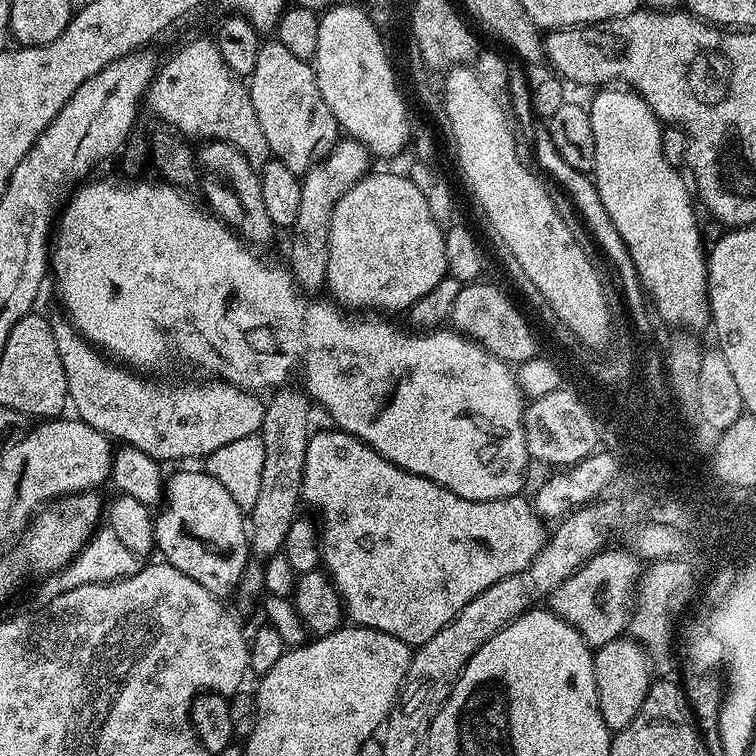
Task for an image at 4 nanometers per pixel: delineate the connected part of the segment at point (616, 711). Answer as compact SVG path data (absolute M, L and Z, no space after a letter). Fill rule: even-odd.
M621 638L606 642L595 649L594 682L598 690L598 706L602 710L602 718L608 731L615 734L634 722L634 714L642 706L648 689L654 683L654 673L648 662L648 653L644 647L631 638Z

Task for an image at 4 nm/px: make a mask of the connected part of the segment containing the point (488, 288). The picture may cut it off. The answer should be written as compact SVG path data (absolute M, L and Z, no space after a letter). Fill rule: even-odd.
M470 282L461 287L451 308L451 325L483 345L504 363L518 366L522 361L539 355L540 348L536 336L525 316L498 287L480 283Z

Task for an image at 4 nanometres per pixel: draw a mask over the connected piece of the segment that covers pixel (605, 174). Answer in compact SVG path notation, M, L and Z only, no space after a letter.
M608 86L597 92L600 93L593 98L592 104L590 103L588 117L594 126L594 179L602 203L628 247L630 258L636 263L637 274L641 278L644 292L654 305L655 315L660 315L668 324L677 324L675 327L680 330L704 327L707 329L710 324L710 260L706 255L706 244L704 248L704 240L700 237L700 224L696 221L696 212L692 209L693 193L686 180L684 185L684 180L680 177L681 169L666 162L662 154L661 121L639 93L627 87Z

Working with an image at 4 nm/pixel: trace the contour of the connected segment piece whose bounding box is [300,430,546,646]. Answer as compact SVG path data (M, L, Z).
M331 430L332 432L313 431L308 437L306 446L306 456L304 458L304 477L300 482L300 495L305 505L309 504L312 508L320 511L318 515L318 535L320 538L320 559L322 568L336 585L336 593L339 594L341 601L346 609L346 616L353 625L361 628L377 628L386 634L394 634L402 642L410 646L419 646L438 630L442 630L454 619L482 590L494 586L502 578L510 574L518 574L530 566L530 562L544 548L546 539L545 521L536 513L531 499L523 500L523 495L507 496L501 500L467 500L442 486L438 486L433 480L427 480L425 476L419 476L414 472L407 472L391 464L382 454L378 454L368 444L352 436L348 432Z

